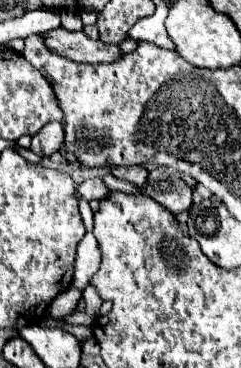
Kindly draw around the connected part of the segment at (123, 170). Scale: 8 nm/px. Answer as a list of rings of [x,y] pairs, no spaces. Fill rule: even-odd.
[[[114,166],[114,168],[112,168],[112,174],[116,178],[128,180],[128,182],[132,182],[138,188],[144,186],[146,176],[148,176],[148,170],[144,166]],[[114,168],[116,168],[116,172],[114,172]]]

